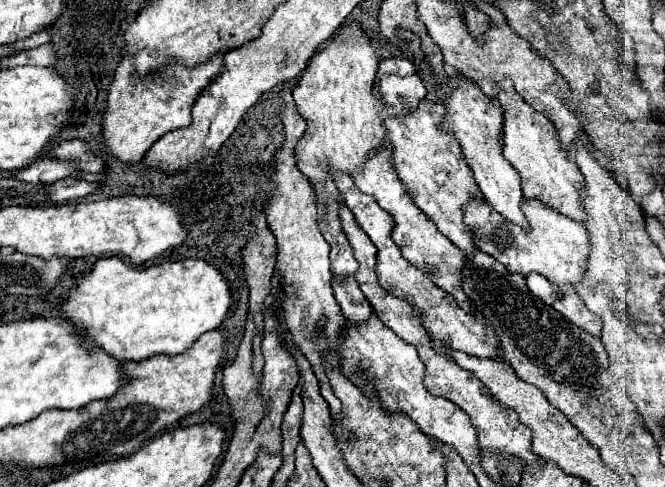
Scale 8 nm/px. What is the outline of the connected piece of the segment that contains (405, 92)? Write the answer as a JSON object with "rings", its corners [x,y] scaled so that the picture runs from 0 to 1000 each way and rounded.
{"rings":[[[516,51],[513,76],[495,88],[468,121],[450,175],[441,183],[447,232],[462,248],[462,265],[444,302],[447,343],[456,359],[465,363],[474,384],[480,470],[498,503],[498,556],[513,577],[525,565],[534,565],[540,544],[510,454],[516,400],[507,388],[501,359],[540,359],[564,306],[588,302],[588,290],[582,285],[579,244],[618,232],[642,195],[642,183],[627,150],[612,158],[579,154],[573,166],[576,207],[567,207],[558,195],[564,150],[567,121],[555,92],[555,80],[543,68],[543,60],[537,60],[537,51]]]}

